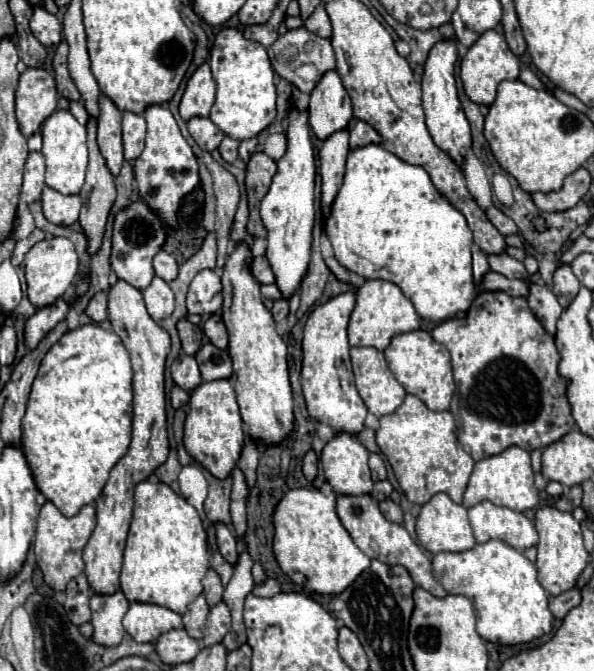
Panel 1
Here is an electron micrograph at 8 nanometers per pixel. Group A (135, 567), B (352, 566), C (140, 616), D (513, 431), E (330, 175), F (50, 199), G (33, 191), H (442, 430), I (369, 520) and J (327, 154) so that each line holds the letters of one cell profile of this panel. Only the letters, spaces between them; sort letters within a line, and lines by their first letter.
A
B
C
D
E J
F
G
H
I

